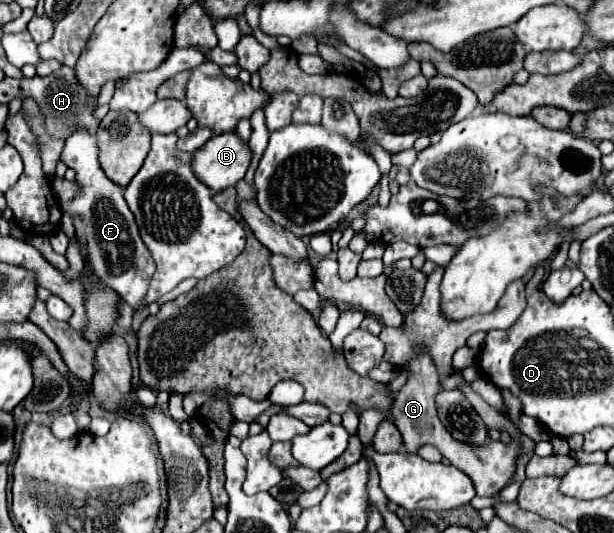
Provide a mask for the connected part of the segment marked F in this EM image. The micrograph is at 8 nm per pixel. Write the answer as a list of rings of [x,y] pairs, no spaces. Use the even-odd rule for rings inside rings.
[[[79,125],[65,141],[61,161],[77,173],[75,183],[79,185],[79,193],[71,201],[63,203],[61,209],[73,217],[75,233],[81,245],[85,245],[87,269],[103,285],[119,293],[125,303],[137,309],[143,301],[143,295],[147,293],[151,275],[155,273],[155,263],[149,255],[149,249],[141,241],[135,217],[123,199],[123,189],[117,183],[109,181],[109,177],[105,177],[105,171],[99,165],[97,135],[89,133],[89,129]]]

